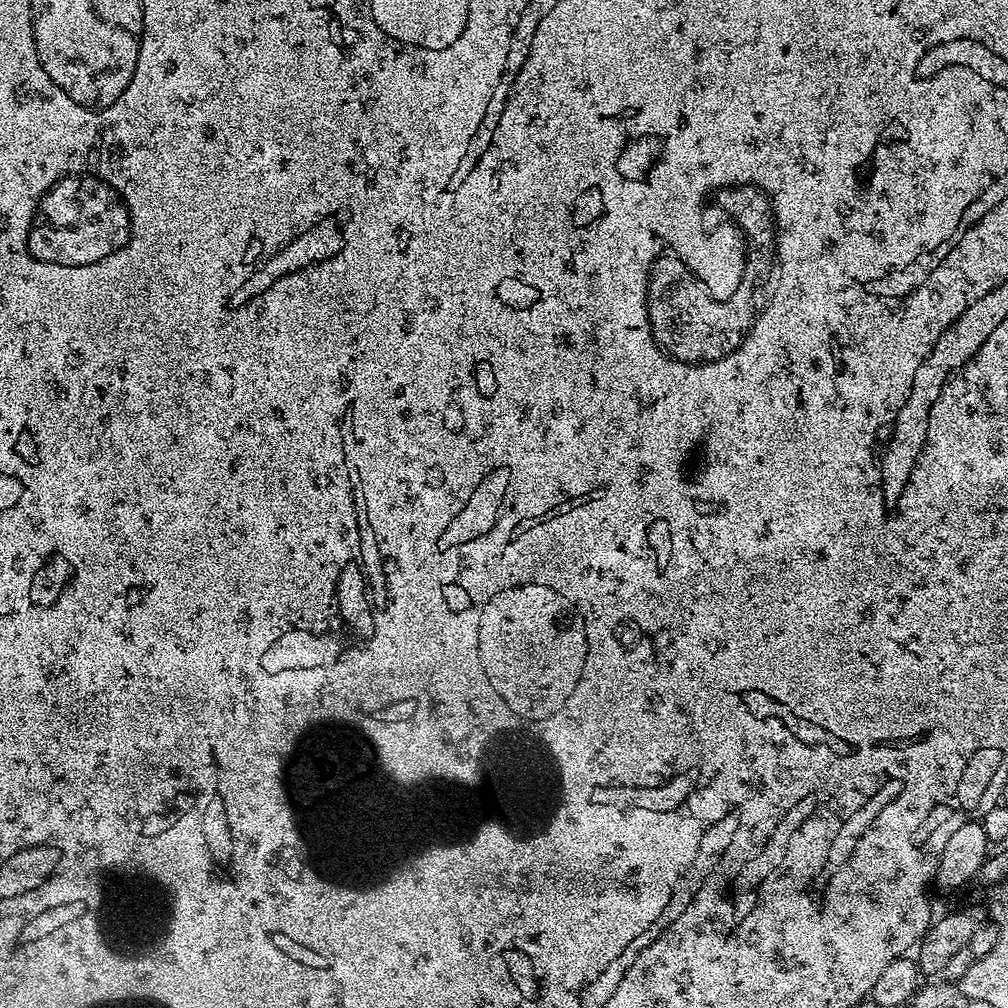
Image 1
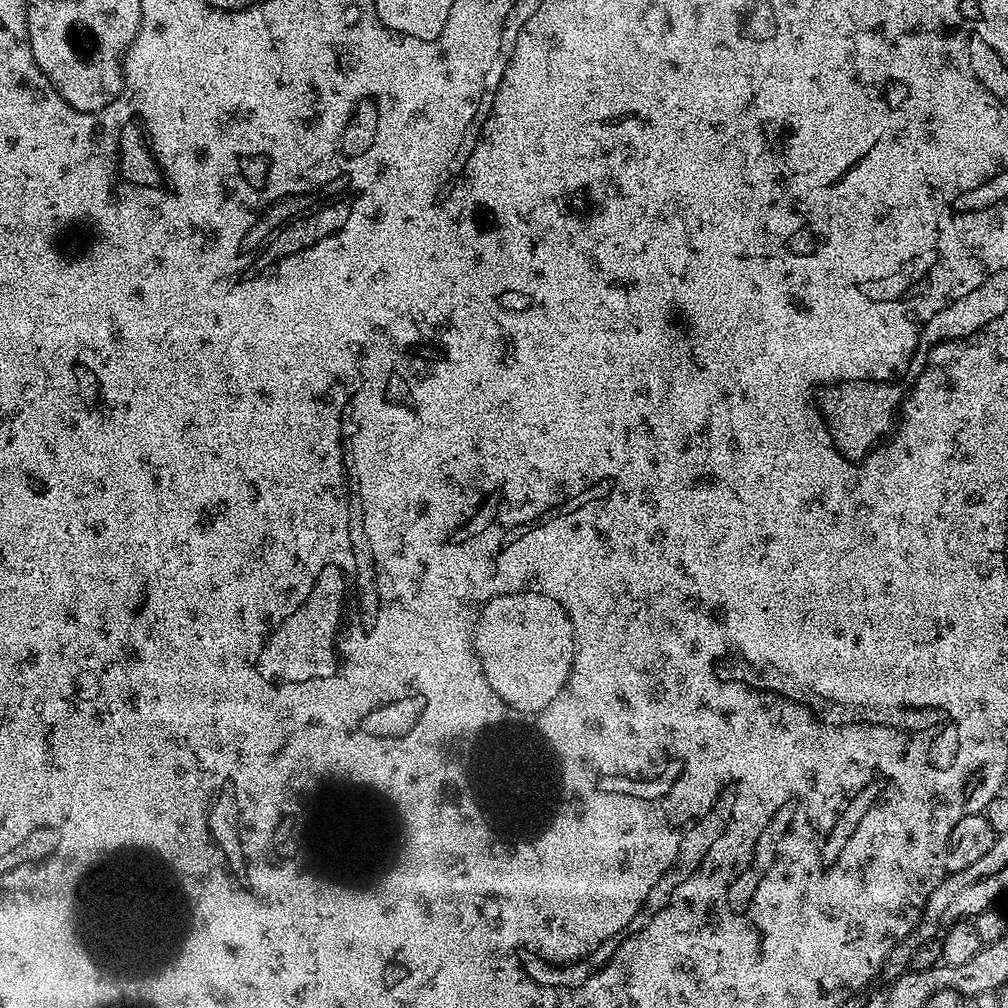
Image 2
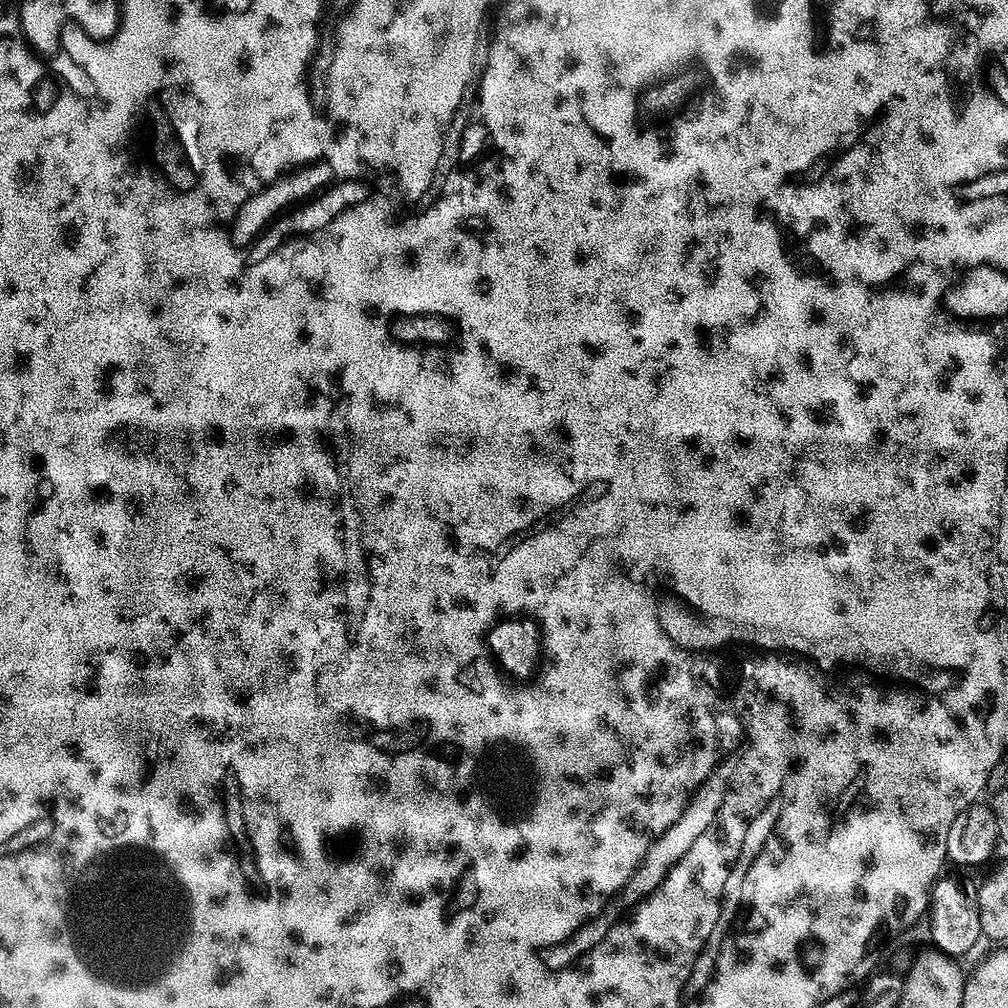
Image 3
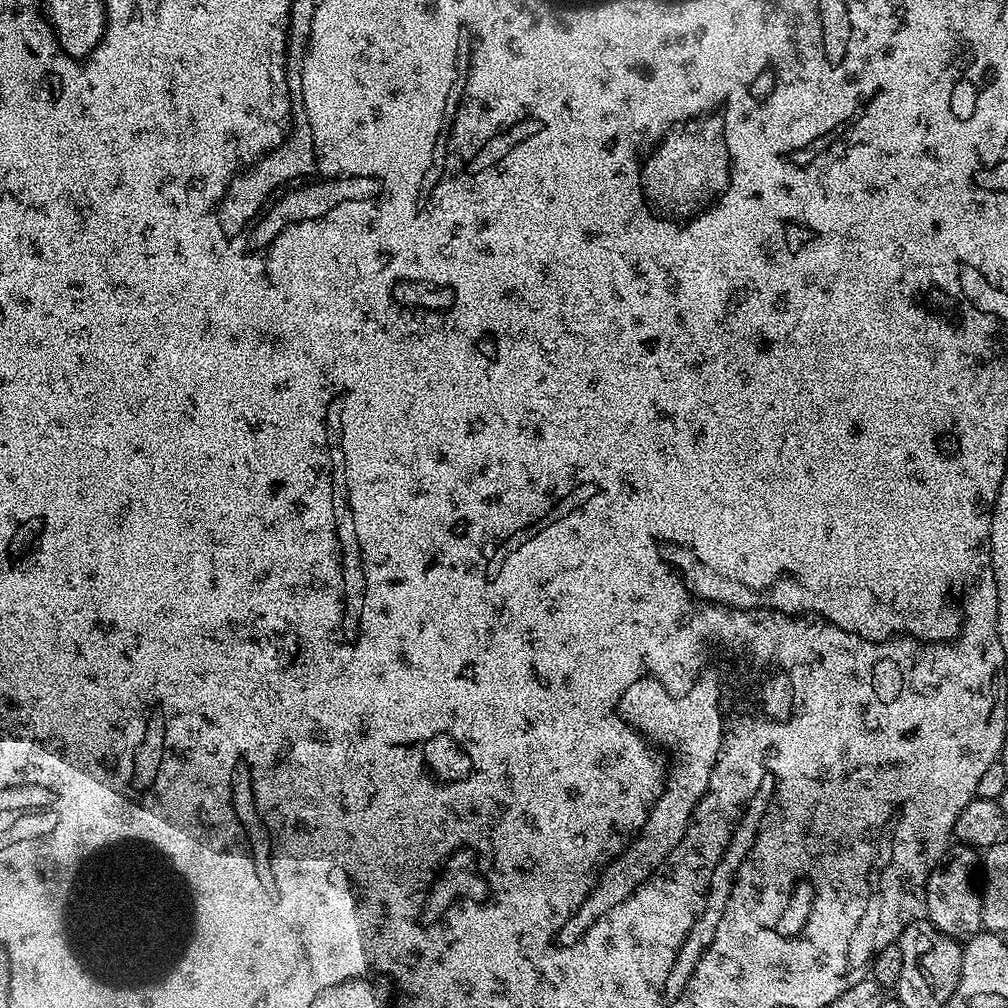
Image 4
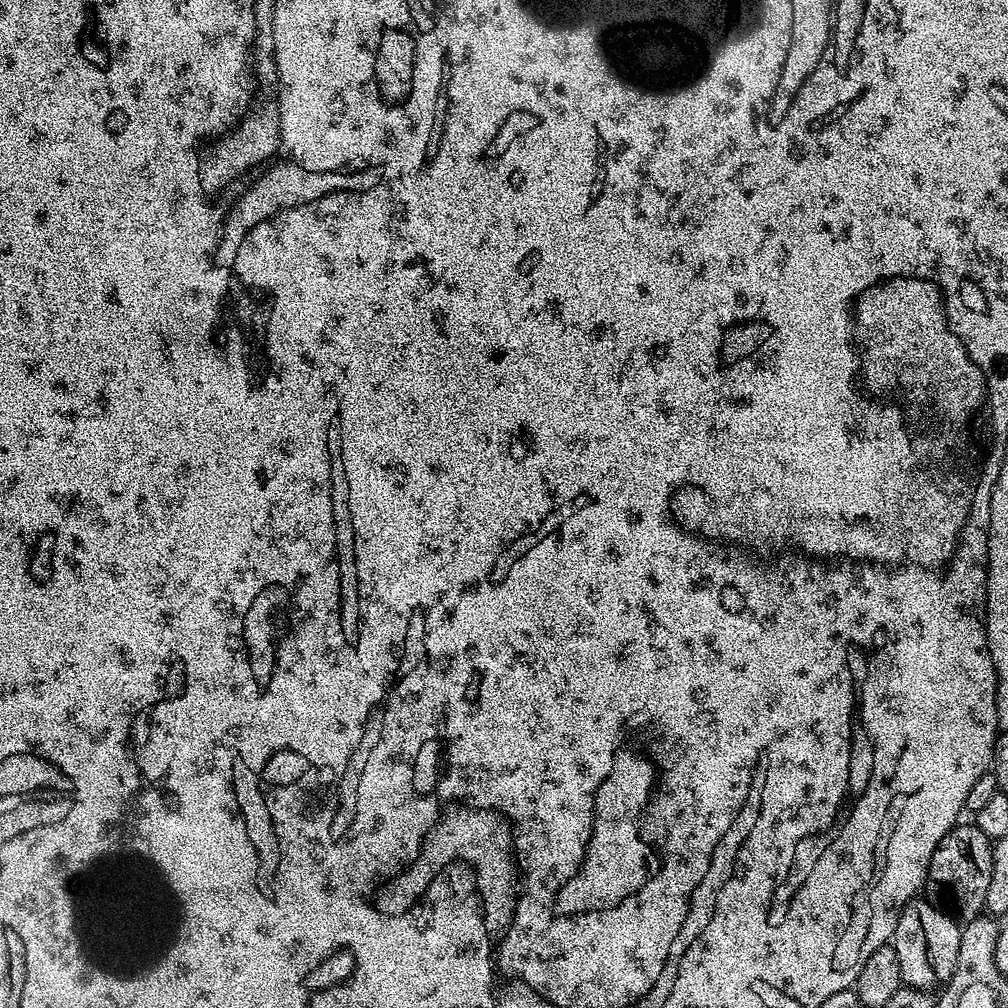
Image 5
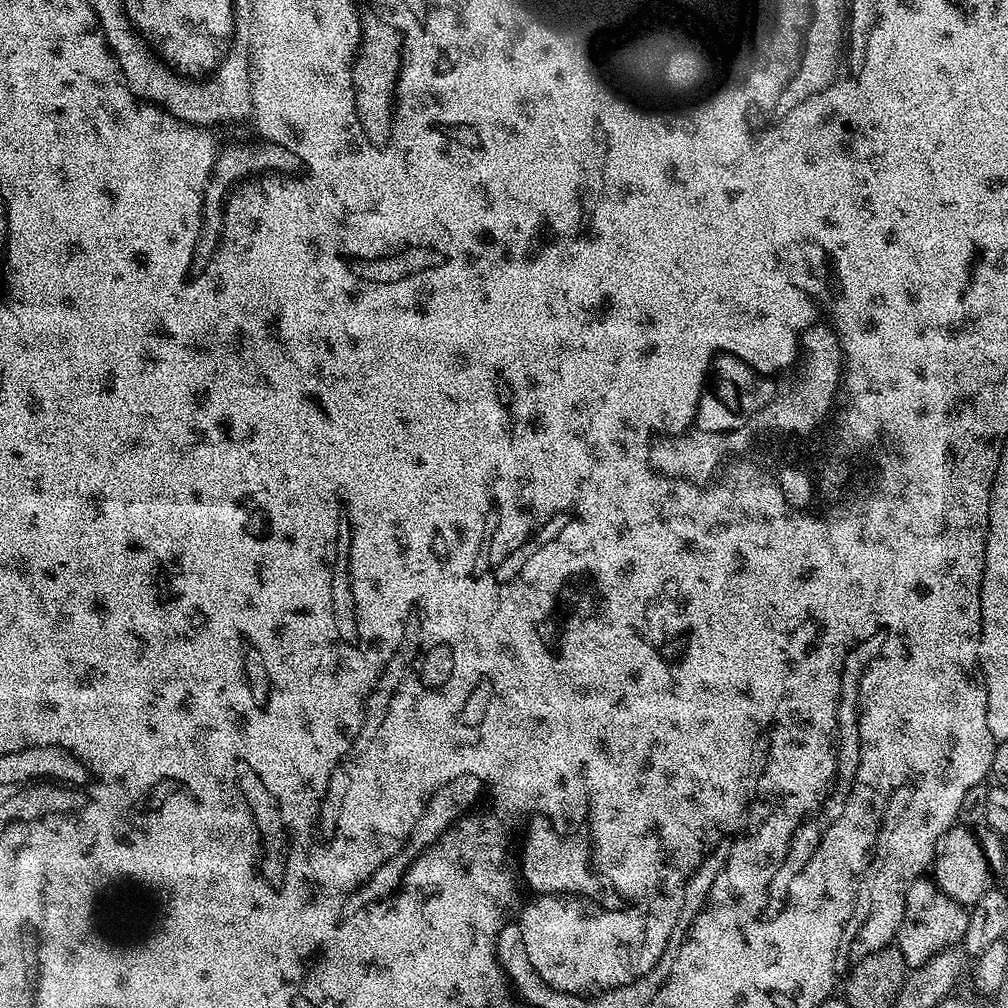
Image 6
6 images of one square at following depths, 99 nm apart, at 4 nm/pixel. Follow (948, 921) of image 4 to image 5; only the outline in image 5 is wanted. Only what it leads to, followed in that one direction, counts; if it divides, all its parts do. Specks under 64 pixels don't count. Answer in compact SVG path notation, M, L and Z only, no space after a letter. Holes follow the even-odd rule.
M957 823L956 827L946 834L946 838L942 838L942 842L938 842L938 850L934 850L934 854L928 863L928 879L926 881L927 887L929 889L932 887L932 892L936 895L934 897L935 903L951 913L960 922L973 920L985 911L987 890L990 889L994 845L986 834L982 834L982 830L976 828L975 823L964 823Z

